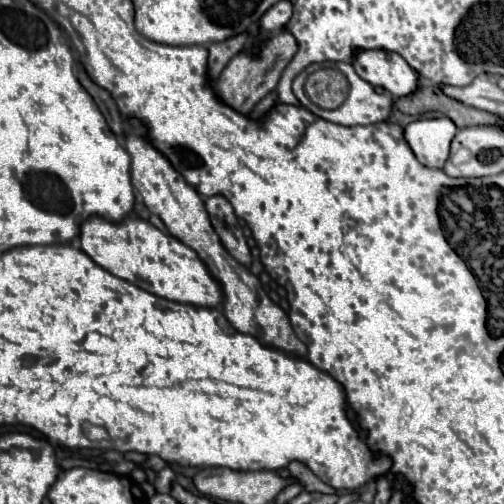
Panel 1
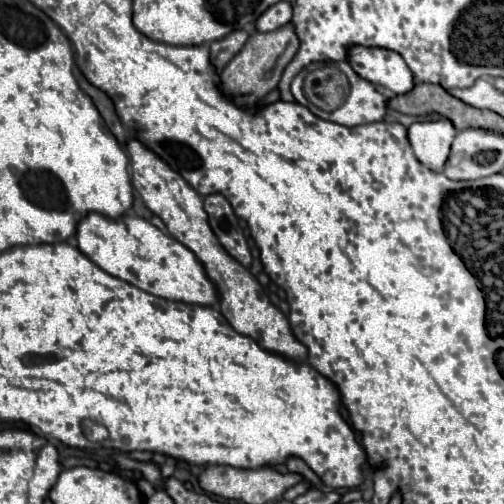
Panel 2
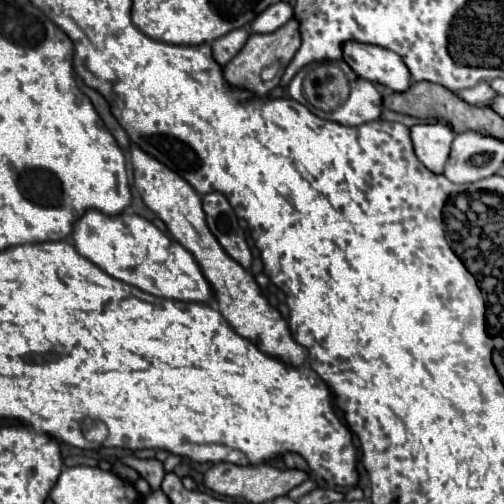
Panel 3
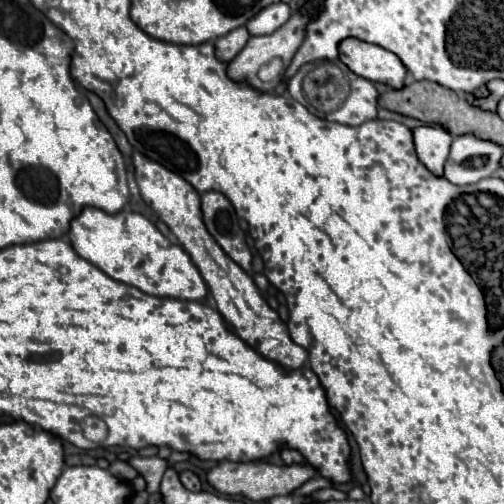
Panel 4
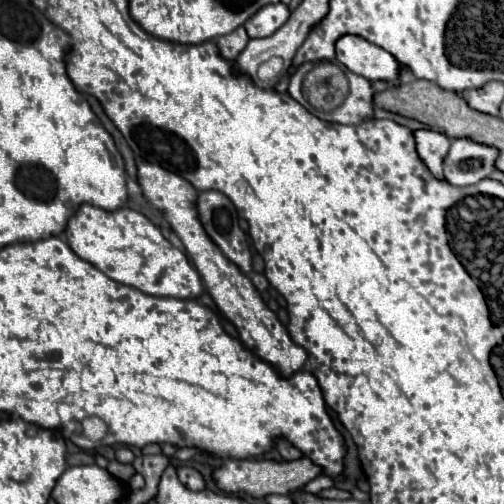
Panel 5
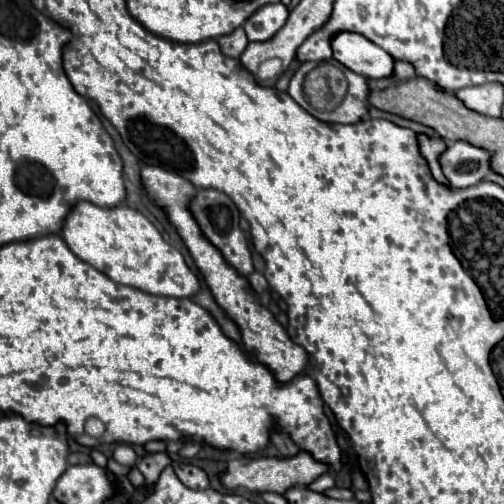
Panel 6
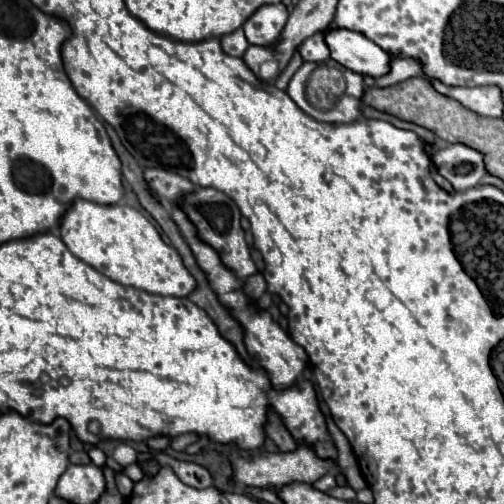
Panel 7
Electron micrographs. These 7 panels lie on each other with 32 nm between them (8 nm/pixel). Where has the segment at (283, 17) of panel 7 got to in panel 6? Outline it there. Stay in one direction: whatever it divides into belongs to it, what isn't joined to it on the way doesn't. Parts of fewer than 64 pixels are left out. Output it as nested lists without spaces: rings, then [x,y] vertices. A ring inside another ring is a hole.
[[[282,2],[266,4],[244,22],[244,30],[250,42],[272,40],[272,36],[276,36],[276,32],[286,24],[286,20],[288,20],[288,8]]]

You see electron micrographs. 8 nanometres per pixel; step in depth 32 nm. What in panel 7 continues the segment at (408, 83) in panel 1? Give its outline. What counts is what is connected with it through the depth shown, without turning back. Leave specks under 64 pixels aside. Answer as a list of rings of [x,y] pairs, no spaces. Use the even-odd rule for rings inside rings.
[[[328,28],[324,32],[330,58],[356,74],[384,76],[390,70],[390,56],[360,32],[346,28]]]

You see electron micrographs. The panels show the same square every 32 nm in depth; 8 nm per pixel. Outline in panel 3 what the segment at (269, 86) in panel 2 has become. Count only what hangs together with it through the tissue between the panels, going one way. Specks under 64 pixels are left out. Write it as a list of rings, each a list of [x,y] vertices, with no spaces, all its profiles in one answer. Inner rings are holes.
[[[290,18],[284,26],[280,26],[276,32],[272,34],[252,34],[246,42],[246,46],[224,66],[224,78],[238,88],[248,88],[258,96],[266,96],[272,88],[276,88],[280,82],[278,80],[270,80],[270,82],[262,82],[260,80],[260,70],[264,66],[270,66],[276,58],[282,62],[282,68],[292,60],[292,56],[296,54],[296,50],[300,48],[300,24],[296,24],[296,18]]]

